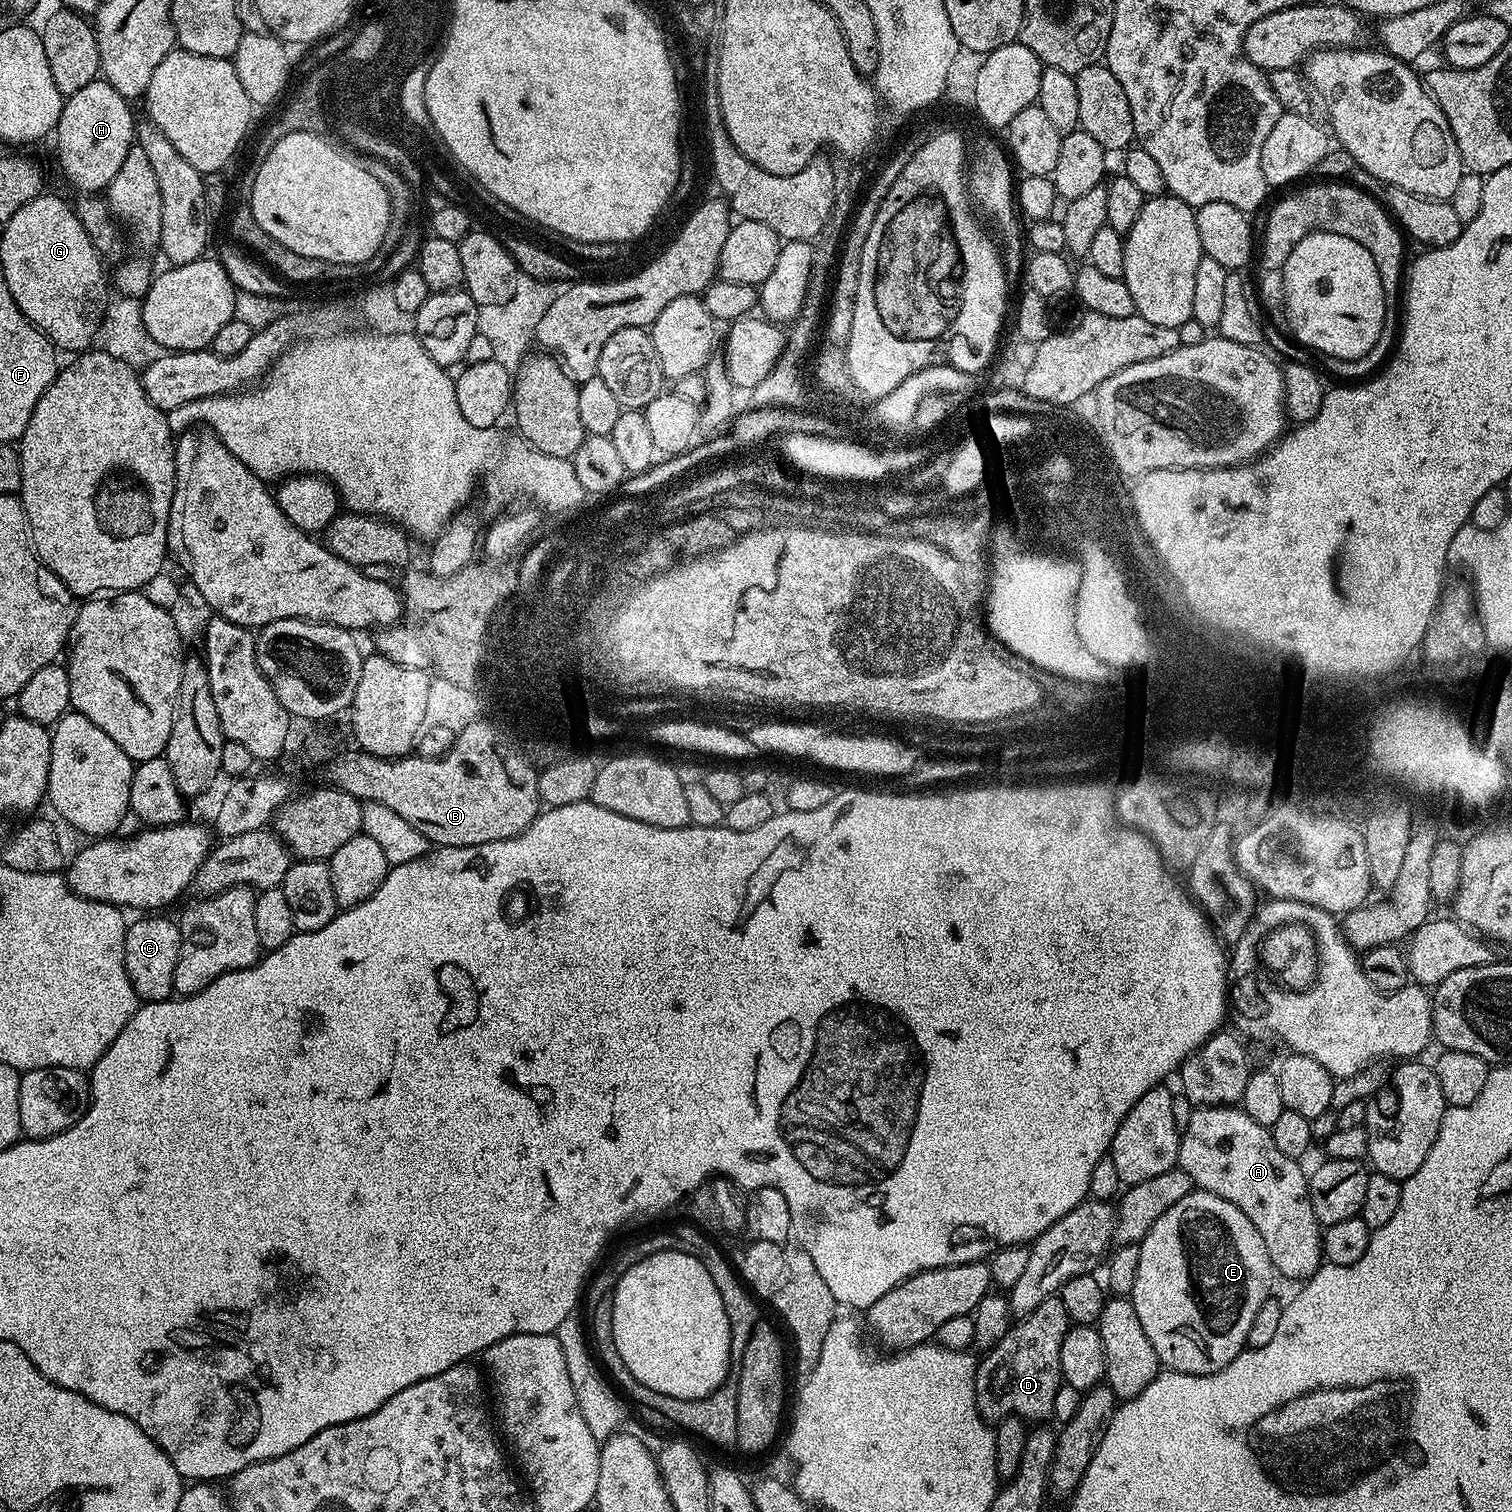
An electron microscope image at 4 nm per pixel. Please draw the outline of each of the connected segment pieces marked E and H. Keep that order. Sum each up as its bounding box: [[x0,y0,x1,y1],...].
[[1130,1190,1274,1376],[56,78,137,194]]

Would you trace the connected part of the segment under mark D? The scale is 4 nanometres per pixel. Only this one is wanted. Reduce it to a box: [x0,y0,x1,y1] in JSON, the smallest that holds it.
[976,1295,1069,1422]

